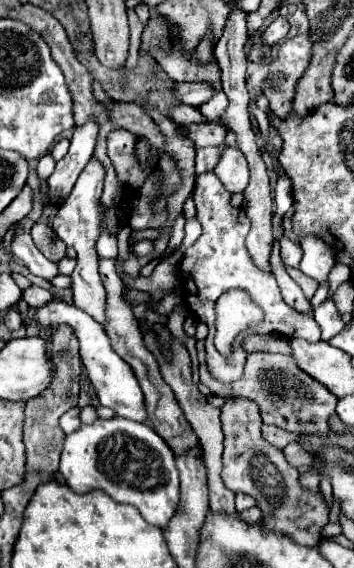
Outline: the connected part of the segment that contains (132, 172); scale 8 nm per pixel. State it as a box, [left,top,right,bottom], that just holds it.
[108,130,146,190]

